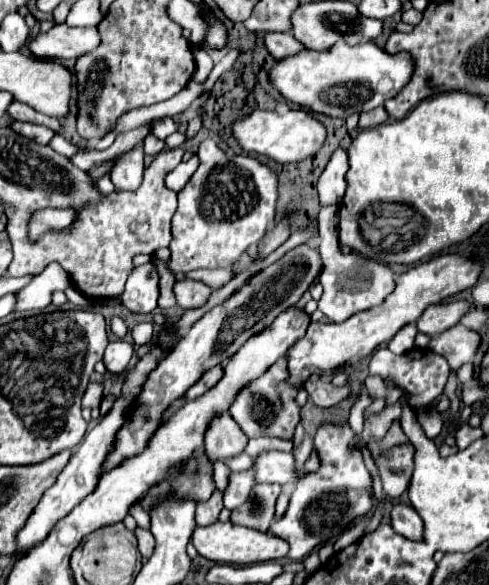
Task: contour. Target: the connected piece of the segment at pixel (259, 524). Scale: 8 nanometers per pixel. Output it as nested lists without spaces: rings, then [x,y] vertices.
[[[258,484],[254,488],[252,500],[246,502],[244,506],[232,510],[230,520],[234,524],[266,532],[270,522],[272,522],[272,518],[274,518],[276,498],[278,498],[280,490],[282,490],[280,484]]]

